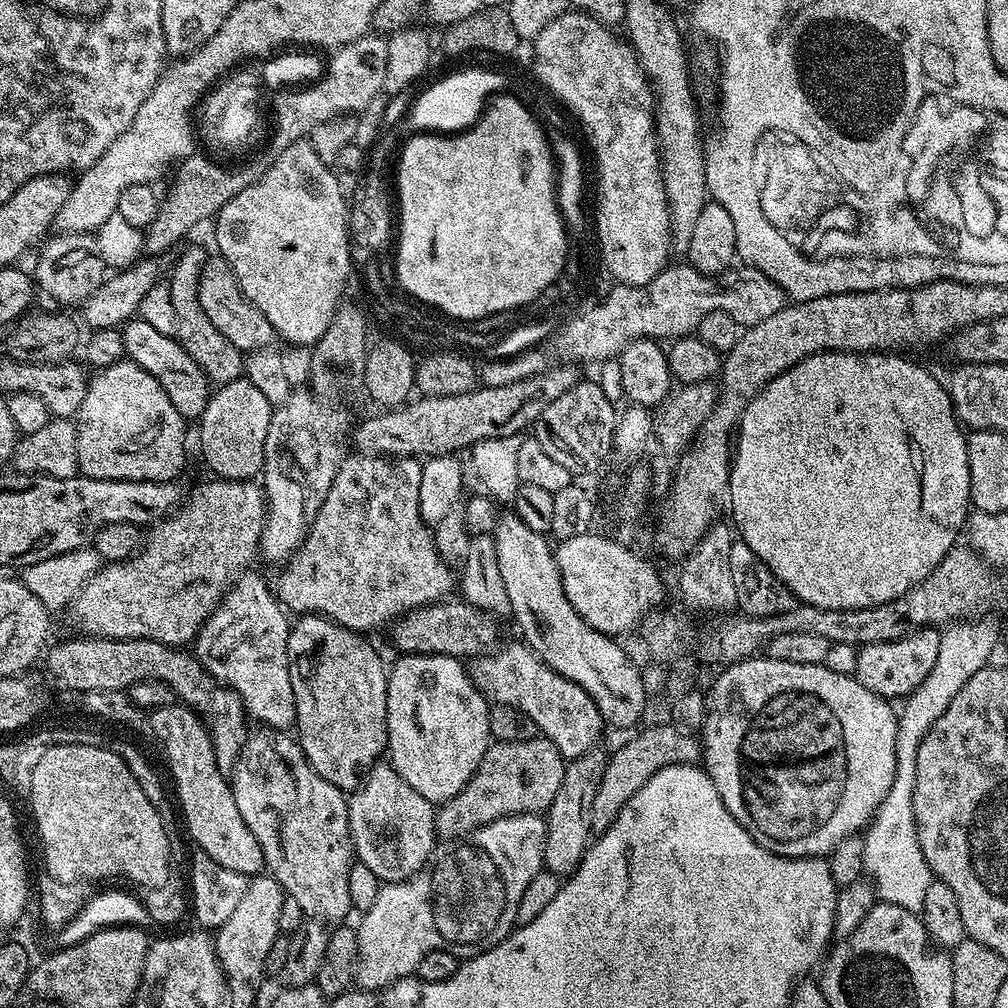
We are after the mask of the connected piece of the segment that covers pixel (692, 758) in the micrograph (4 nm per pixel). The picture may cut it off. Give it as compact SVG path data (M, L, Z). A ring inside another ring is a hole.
M671 722L665 724L652 724L649 728L641 727L620 749L609 755L608 765L606 766L606 774L602 774L602 783L598 786L598 795L594 798L594 810L592 811L593 829L603 830L612 825L612 820L618 818L618 814L622 810L622 806L626 806L626 802L630 802L630 798L634 798L634 794L638 794L638 790L642 790L642 786L646 782L650 782L650 778L654 778L654 774L658 774L658 770L662 770L667 764L696 764L702 756L702 744L699 739L696 740L691 731L677 728Z

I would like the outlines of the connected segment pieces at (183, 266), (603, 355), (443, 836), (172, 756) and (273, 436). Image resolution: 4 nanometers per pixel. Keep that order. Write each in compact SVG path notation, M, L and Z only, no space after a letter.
M188 248L176 260L172 268L172 277L166 280L170 292L171 305L174 306L174 333L181 346L198 362L205 376L213 385L219 386L226 382L234 382L244 375L245 353L235 348L218 330L214 330L210 318L206 318L206 310L202 310L202 302L198 302L198 278L202 274L202 266L210 259L209 253L200 248Z
M687 262L681 264L673 263L671 266L665 266L650 282L642 286L633 284L616 284L612 286L604 300L600 300L596 305L589 308L582 318L575 320L571 328L563 334L563 339L556 345L557 351L564 356L569 356L569 361L580 362L576 360L596 360L603 362L619 357L626 346L635 340L646 340L649 338L679 338L695 333L699 329L702 318L706 314L714 314L714 310L722 310L734 318L741 326L757 324L770 314L778 314L786 306L786 297L783 290L776 285L762 270L751 266L733 266L726 272L720 272L716 276L707 276L702 274L697 268L692 267Z
M543 738L527 740L526 742L492 742L489 743L486 754L478 766L478 770L445 804L436 808L436 834L441 841L451 842L461 838L471 837L474 830L486 826L500 818L518 816L527 812L537 814L547 813L548 807L554 802L554 794L558 794L558 786L562 786L565 758L554 746L554 742Z
M177 702L151 709L150 726L151 722L157 742L164 747L172 780L176 783L176 796L180 799L181 810L184 811L184 824L196 843L195 847L214 858L218 866L234 870L234 874L249 878L261 875L266 868L262 846L258 838L250 834L246 818L238 814L238 802L234 802L232 786L225 773L218 770L212 733L201 713L183 702Z
M293 391L286 402L275 405L270 430L266 430L262 473L266 511L258 549L261 561L287 562L299 552L346 455L344 440L346 444L350 424L336 420L335 414L315 399L320 401L311 391Z

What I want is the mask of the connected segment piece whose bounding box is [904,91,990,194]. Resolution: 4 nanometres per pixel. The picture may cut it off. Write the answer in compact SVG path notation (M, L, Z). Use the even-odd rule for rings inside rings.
M939 91L927 96L918 106L905 137L904 175L910 180L909 193L917 193L922 184L927 183L932 162L941 156L942 150L965 150L971 138L987 133L989 128L989 117L976 108L971 108L966 102L954 102L954 98Z

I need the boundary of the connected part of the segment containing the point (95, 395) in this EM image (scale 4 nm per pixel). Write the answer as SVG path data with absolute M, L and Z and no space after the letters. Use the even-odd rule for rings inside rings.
M127 358L120 360L114 366L106 366L99 369L95 373L96 376L87 381L84 400L80 404L80 410L74 417L76 426L76 437L78 438L78 472L81 476L89 476L90 478L98 478L99 480L149 480L150 482L166 482L167 480L175 481L176 475L184 468L184 424L186 417L178 414L178 410L174 410L174 402L170 402L170 398L166 394L166 390L158 382L158 378L154 378L154 374L150 374L146 370L142 370L142 366L138 366L133 360Z

